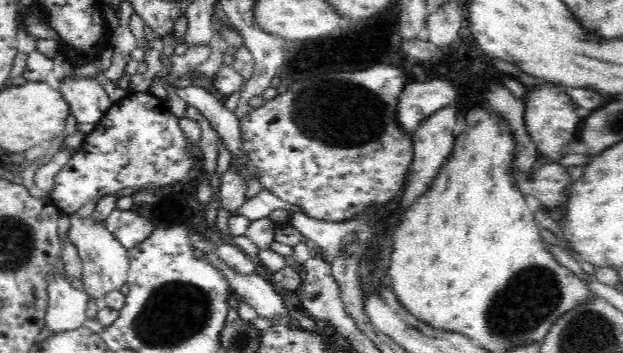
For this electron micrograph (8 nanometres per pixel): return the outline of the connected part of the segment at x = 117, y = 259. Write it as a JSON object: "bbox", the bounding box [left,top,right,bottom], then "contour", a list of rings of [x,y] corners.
{"bbox":[68,214,130,304],"contour":[[[75,214],[69,215],[71,227],[68,231],[71,242],[76,245],[82,260],[82,282],[84,292],[90,299],[96,299],[97,303],[102,304],[103,297],[112,291],[119,291],[127,283],[130,262],[128,250],[121,245],[120,241],[115,240],[115,235],[107,230],[106,224],[93,222],[91,217],[79,219]]]}

